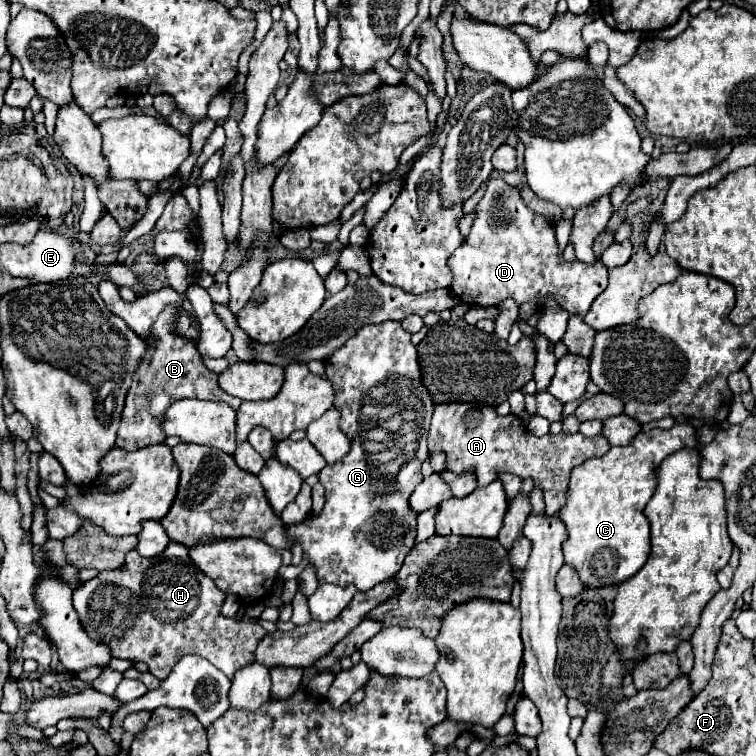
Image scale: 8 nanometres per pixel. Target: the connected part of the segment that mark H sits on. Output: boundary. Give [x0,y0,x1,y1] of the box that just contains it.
[72,542,266,680]

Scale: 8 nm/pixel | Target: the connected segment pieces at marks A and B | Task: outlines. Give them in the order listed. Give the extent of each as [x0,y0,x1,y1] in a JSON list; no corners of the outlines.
[[428,402,610,516],[116,304,240,450]]

